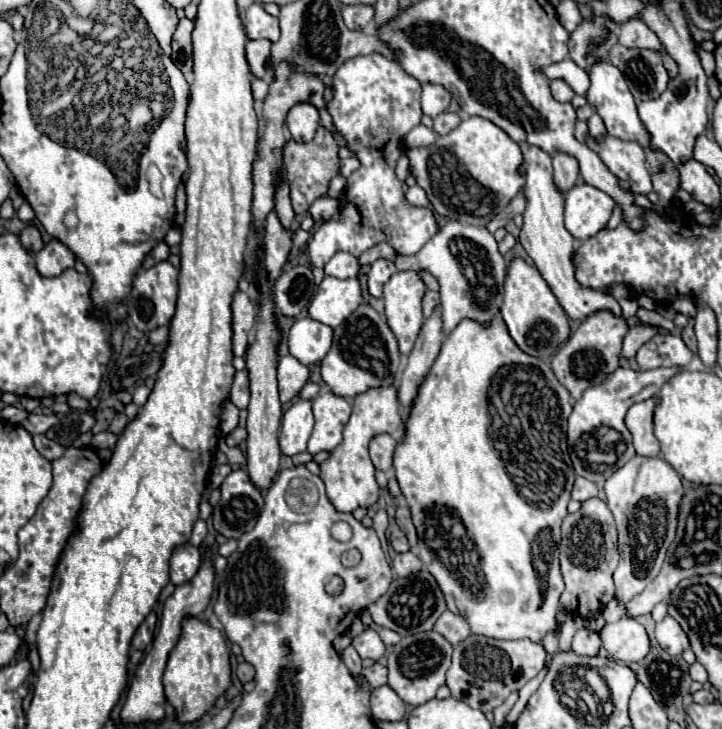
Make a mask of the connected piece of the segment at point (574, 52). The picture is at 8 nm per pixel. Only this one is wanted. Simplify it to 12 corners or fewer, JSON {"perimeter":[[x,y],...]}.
{"perimeter":[[592,15],[568,39],[570,59],[582,69],[608,61],[618,23]]}

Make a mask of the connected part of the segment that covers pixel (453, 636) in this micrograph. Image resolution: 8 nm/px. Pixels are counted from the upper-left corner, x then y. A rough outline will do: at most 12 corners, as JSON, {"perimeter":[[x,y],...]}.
{"perimeter":[[444,611],[434,631],[458,645],[470,635],[464,617]]}

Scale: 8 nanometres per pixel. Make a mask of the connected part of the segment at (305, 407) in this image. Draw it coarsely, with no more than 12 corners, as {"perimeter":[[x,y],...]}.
{"perimeter":[[298,399],[282,417],[280,449],[306,451],[312,433],[312,401]]}

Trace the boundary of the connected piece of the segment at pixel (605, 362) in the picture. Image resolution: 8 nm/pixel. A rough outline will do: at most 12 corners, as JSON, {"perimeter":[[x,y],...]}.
{"perimeter":[[596,311],[558,349],[550,367],[580,399],[622,363],[630,327]]}

